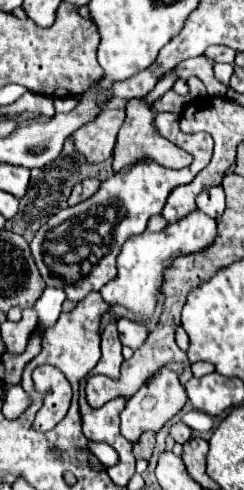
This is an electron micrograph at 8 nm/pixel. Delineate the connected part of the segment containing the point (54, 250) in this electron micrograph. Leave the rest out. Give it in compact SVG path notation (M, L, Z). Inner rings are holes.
M158 113L154 117L154 127L162 137L170 139L174 145L190 153L194 157L192 165L170 171L168 177L162 177L162 183L136 183L136 167L126 167L106 179L90 199L52 215L52 219L48 219L48 223L42 225L30 241L30 249L42 279L46 281L46 285L62 289L68 301L78 303L88 293L100 291L104 283L114 279L116 255L120 251L120 245L128 237L144 233L146 221L152 215L162 213L170 191L176 185L192 181L196 177L196 171L202 171L210 163L214 147L212 137L208 133L182 133L178 127L178 119L178 113Z

